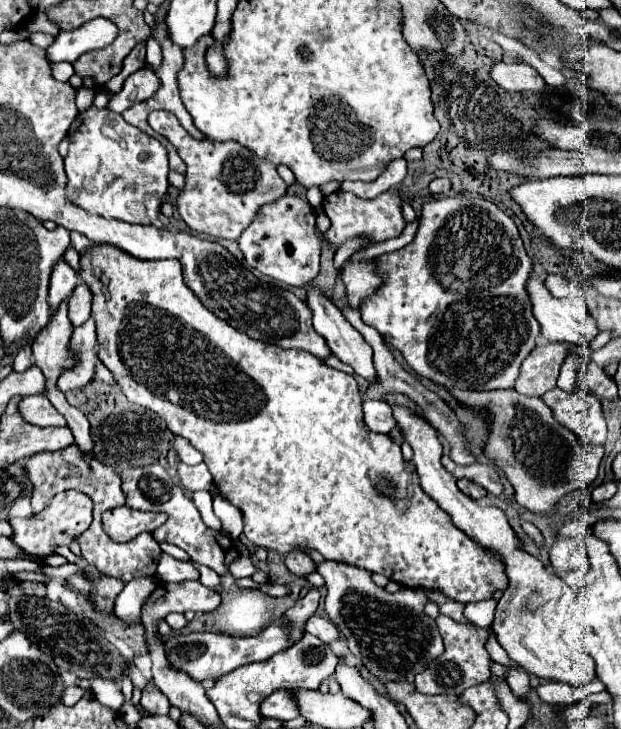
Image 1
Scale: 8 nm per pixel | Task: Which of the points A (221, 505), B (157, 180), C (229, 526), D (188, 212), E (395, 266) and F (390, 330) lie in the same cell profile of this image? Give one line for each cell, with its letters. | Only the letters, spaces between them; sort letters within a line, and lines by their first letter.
A C
B
D
E F

